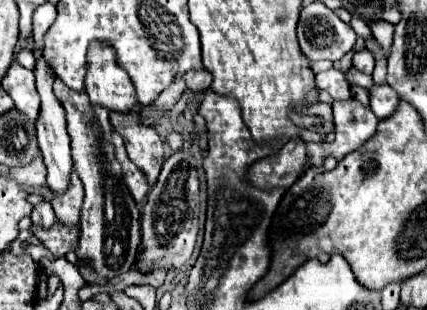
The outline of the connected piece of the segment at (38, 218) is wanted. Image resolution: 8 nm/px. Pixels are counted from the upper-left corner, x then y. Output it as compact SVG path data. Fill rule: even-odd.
M41 204L41 206L35 206L33 212L31 212L31 220L37 228L53 228L57 224L57 216L51 208L51 204Z

